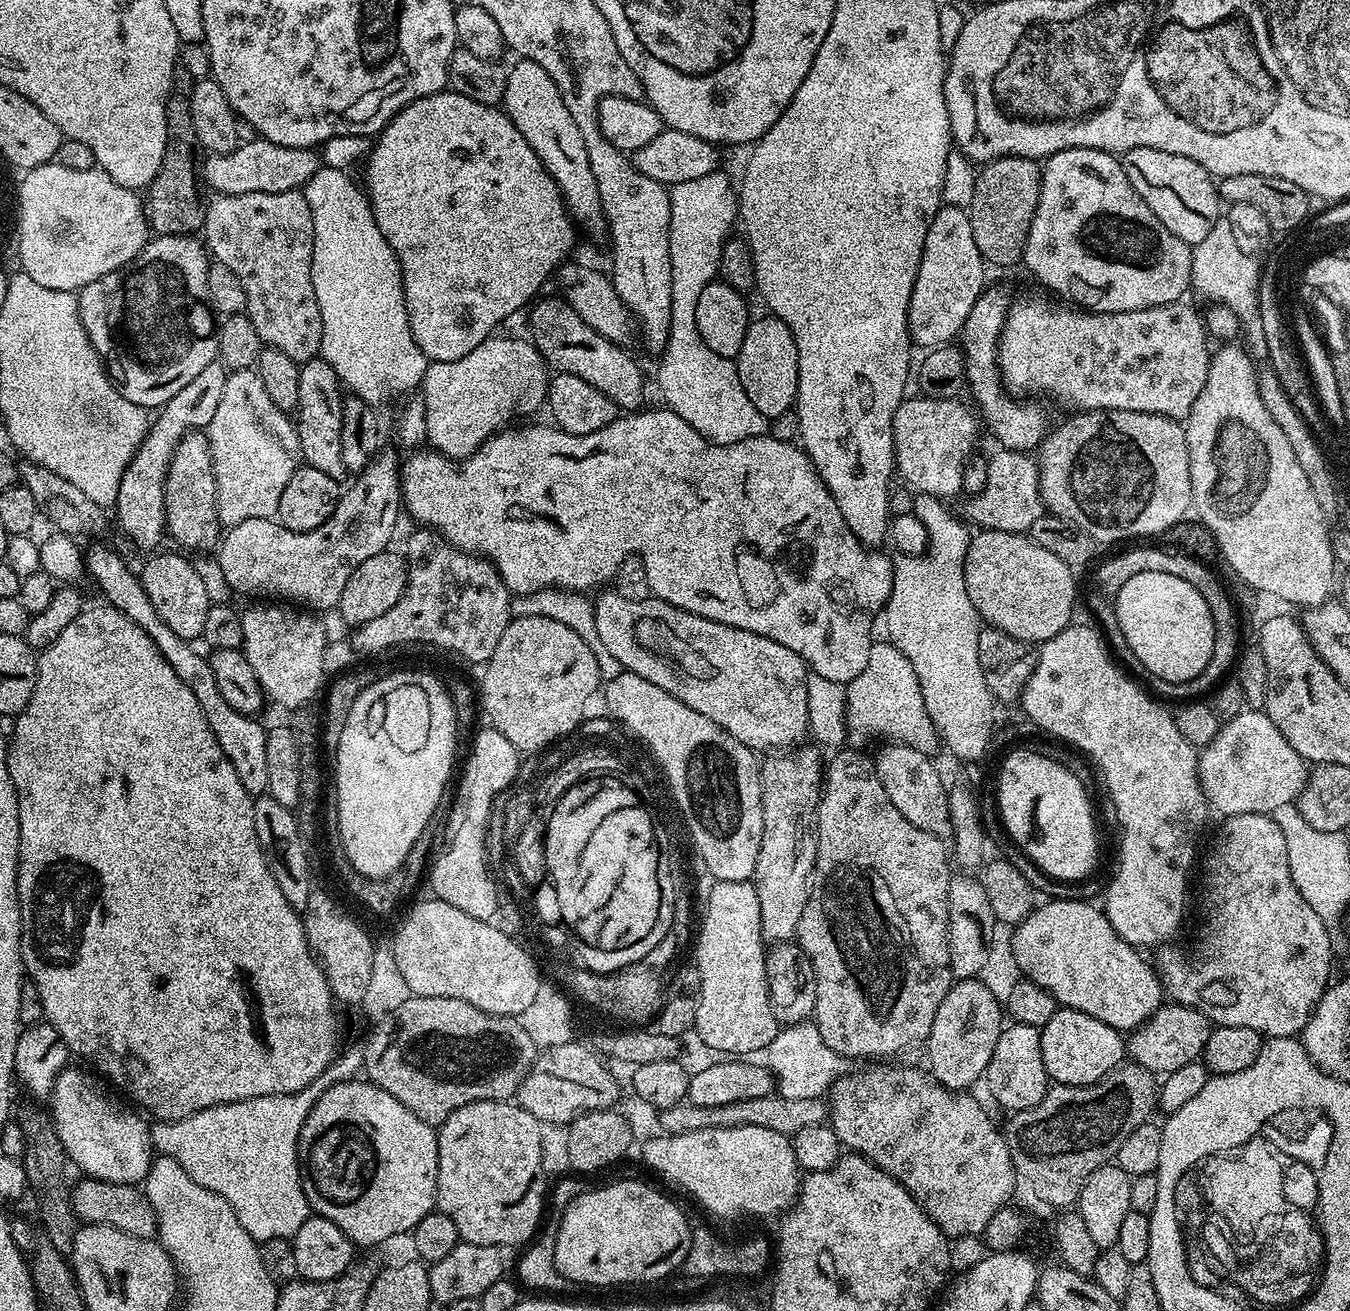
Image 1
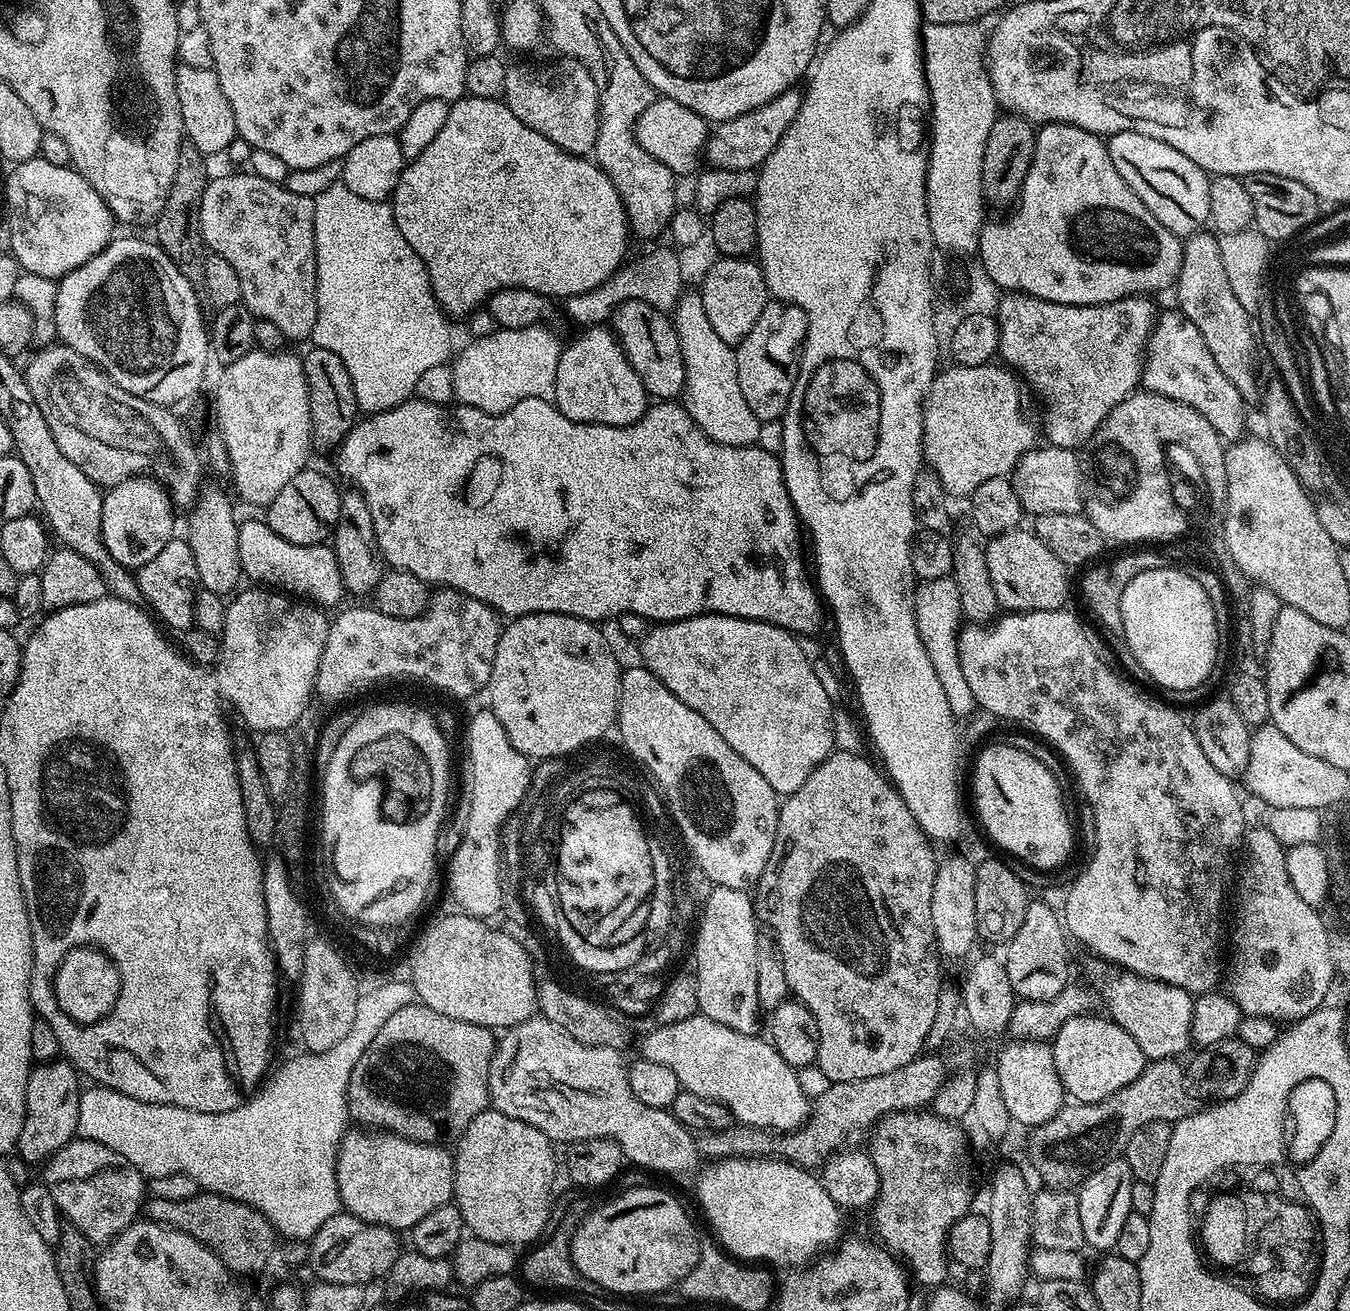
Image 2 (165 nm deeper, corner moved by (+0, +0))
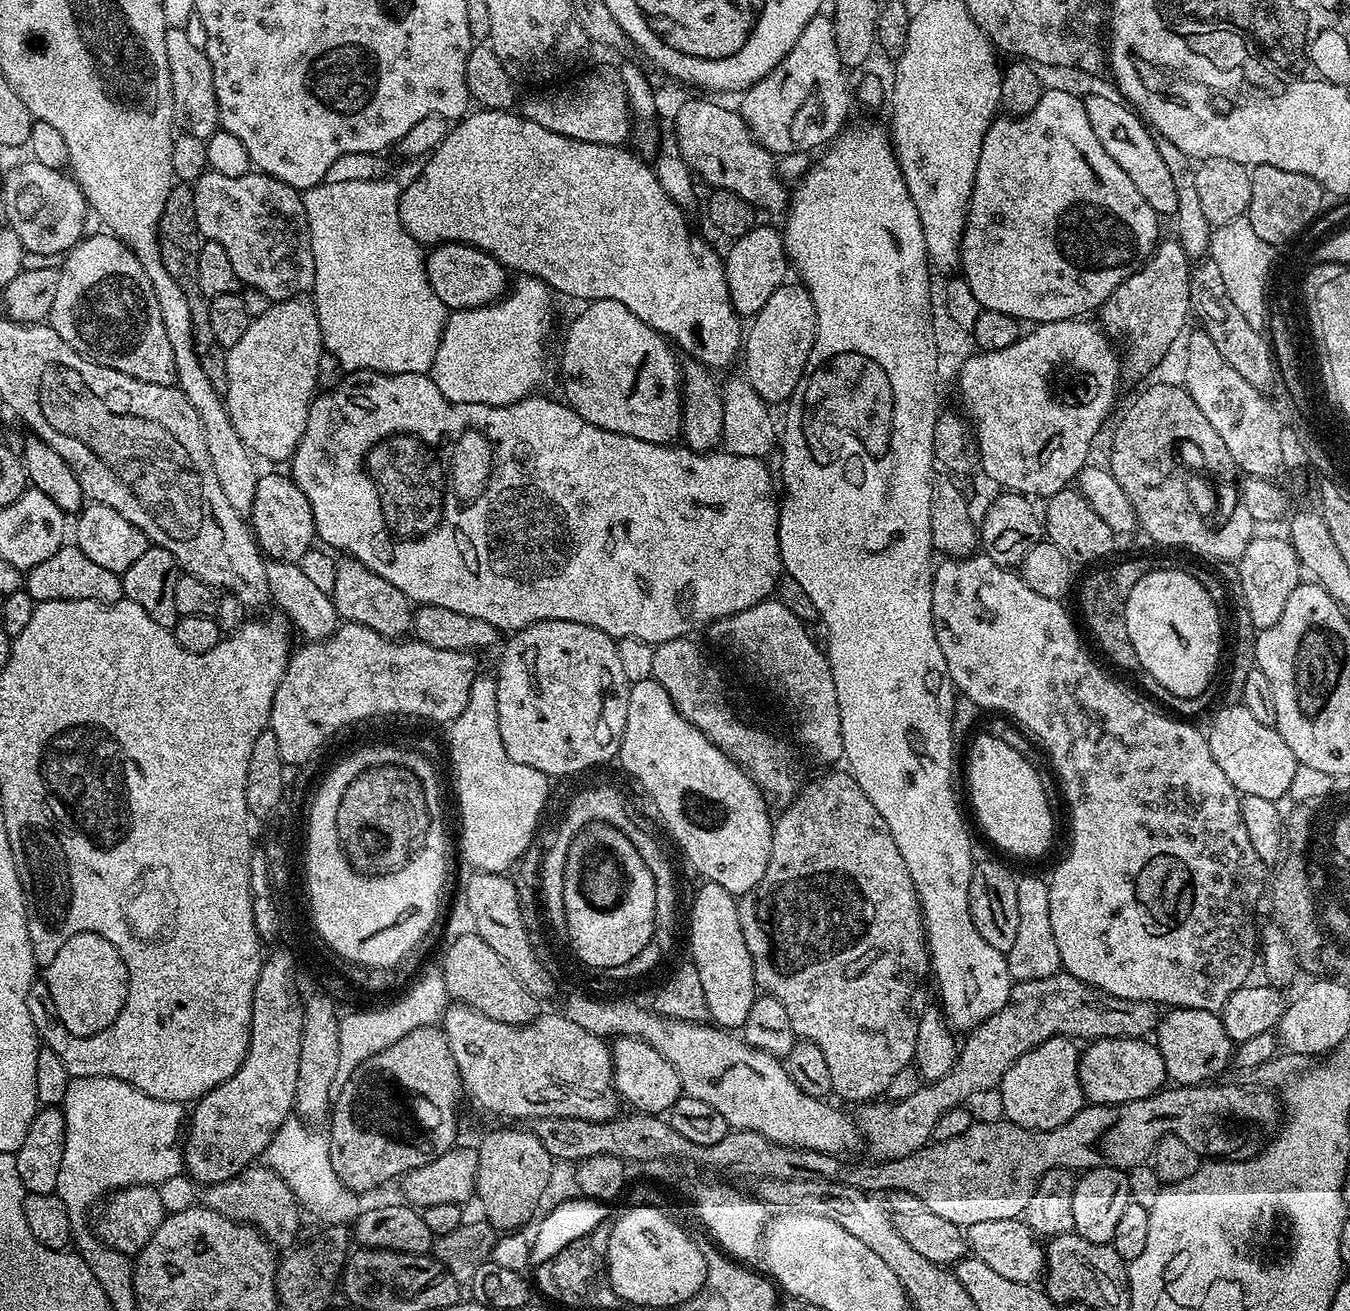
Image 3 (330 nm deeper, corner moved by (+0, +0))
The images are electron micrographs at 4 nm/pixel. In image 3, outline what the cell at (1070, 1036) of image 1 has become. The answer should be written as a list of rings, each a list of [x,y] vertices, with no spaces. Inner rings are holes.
[[[1106,1038],[1091,1041],[1081,1051],[1078,1078],[1085,1101],[1093,1104],[1121,1104],[1152,1096],[1165,1087],[1168,1071],[1155,1043],[1147,1039]]]

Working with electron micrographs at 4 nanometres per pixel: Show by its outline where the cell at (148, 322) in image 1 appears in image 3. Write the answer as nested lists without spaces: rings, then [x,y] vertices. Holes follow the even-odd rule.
[[[111,234],[85,235],[63,257],[59,269],[58,294],[54,294],[50,327],[75,352],[81,352],[83,356],[102,366],[113,368],[142,382],[175,385],[174,354],[166,338],[166,326],[162,326],[162,310],[158,310],[154,286],[150,278],[146,278],[146,270],[142,270],[136,255],[124,245],[124,241]]]

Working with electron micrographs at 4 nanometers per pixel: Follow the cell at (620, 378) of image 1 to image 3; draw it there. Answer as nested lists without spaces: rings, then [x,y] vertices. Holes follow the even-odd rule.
[[[472,244],[435,245],[427,253],[424,269],[430,286],[434,286],[434,294],[438,294],[438,298],[442,298],[442,302],[450,310],[481,308],[487,304],[494,304],[510,288],[509,269]]]

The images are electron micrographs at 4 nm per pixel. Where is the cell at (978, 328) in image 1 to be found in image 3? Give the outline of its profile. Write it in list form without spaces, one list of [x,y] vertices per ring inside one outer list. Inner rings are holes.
[[[1167,238],[1161,239],[1156,247],[1153,248],[1151,256],[1136,269],[1134,274],[1130,274],[1126,277],[1126,279],[1114,290],[1114,294],[1110,294],[1110,298],[1106,298],[1106,302],[1098,309],[1098,323],[1101,329],[1103,329],[1113,341],[1119,342],[1119,340],[1124,340],[1124,352],[1122,348],[1122,368],[1127,375],[1129,372],[1132,376],[1144,376],[1151,368],[1158,367],[1159,364],[1163,362],[1164,355],[1175,346],[1176,339],[1178,339],[1180,335],[1182,335],[1181,337],[1185,335],[1184,327],[1188,324],[1188,312],[1191,313],[1193,311],[1190,294],[1190,280],[1193,265],[1193,261],[1188,257],[1186,250],[1180,245],[1179,240],[1175,238],[1169,238],[1169,240],[1167,240]]]

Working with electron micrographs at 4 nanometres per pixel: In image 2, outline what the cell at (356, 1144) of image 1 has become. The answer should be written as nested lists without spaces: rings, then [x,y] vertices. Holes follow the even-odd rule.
[[[353,1130],[345,1131],[344,1141],[340,1144],[338,1158],[336,1159],[336,1181],[338,1182],[340,1202],[343,1211],[348,1212],[352,1216],[362,1218],[371,1224],[381,1224],[393,1230],[411,1230],[418,1222],[422,1222],[422,1218],[426,1218],[426,1214],[430,1214],[430,1210],[438,1210],[438,1206],[443,1204],[453,1203],[454,1197],[452,1191],[454,1190],[454,1162],[455,1155],[443,1144],[423,1144],[422,1142],[414,1142],[407,1140],[401,1136],[395,1136],[392,1133],[372,1132],[368,1133],[362,1130],[360,1132],[352,1132]]]

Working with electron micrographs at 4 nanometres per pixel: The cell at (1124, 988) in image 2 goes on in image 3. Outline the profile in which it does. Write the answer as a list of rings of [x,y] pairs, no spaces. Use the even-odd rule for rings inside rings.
[[[1168,1008],[1159,1017],[1154,1033],[1154,1043],[1162,1054],[1162,1062],[1168,1071],[1167,1079],[1176,1086],[1204,1086],[1215,1081],[1219,1072],[1224,1072],[1234,1060],[1234,1045],[1226,1034],[1223,1019],[1210,1010],[1194,1010],[1193,1008]]]

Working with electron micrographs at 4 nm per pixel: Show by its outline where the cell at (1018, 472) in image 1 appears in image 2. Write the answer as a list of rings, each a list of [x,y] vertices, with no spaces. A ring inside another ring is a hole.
[[[1037,446],[1024,455],[1012,469],[1010,479],[1014,490],[1020,499],[1021,509],[1035,518],[1042,514],[1081,514],[1084,510],[1084,492],[1082,480],[1080,484],[1080,460],[1075,451],[1070,448],[1053,448],[1051,446]]]

